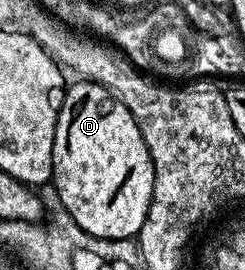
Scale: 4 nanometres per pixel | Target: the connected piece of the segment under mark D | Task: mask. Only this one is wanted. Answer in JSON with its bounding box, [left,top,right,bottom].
[52,80,155,239]

